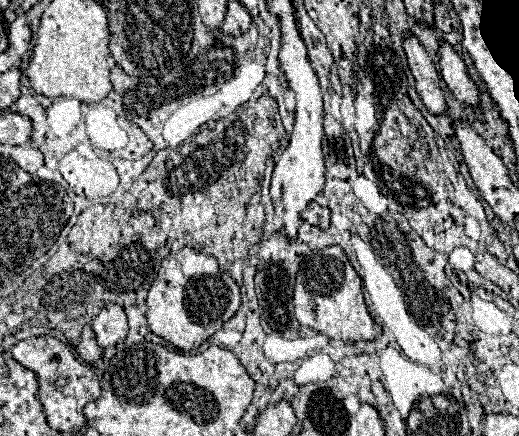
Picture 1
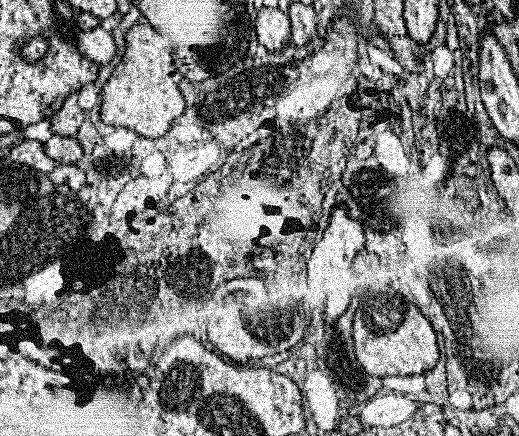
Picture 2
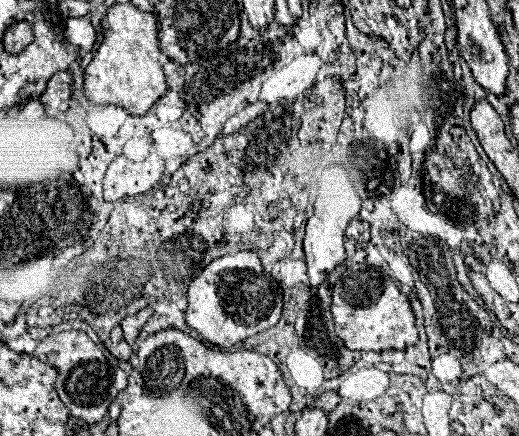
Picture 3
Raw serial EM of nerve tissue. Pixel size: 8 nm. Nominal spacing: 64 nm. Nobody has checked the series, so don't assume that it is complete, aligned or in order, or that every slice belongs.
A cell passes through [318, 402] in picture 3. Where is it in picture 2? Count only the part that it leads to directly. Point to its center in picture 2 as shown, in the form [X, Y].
[351, 426]

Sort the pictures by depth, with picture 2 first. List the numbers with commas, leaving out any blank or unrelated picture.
2, 3, 1

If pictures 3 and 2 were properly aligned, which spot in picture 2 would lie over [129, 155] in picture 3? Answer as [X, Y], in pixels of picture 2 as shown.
[139, 174]

